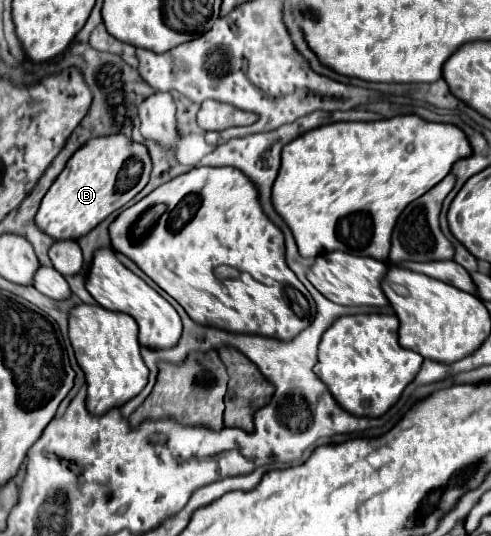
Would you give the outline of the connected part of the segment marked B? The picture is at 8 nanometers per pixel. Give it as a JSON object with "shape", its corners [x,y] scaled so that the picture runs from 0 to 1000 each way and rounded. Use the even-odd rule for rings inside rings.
{"shape":[[[253,252],[183,259],[151,285],[151,293],[143,293],[130,319],[90,364],[73,397],[73,420],[110,450],[155,450],[289,356],[301,341],[301,326],[305,293],[293,271],[281,271]]]}

